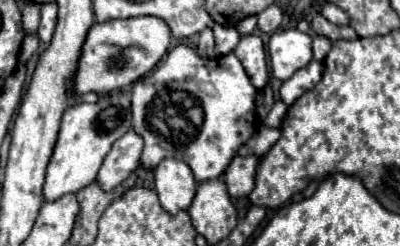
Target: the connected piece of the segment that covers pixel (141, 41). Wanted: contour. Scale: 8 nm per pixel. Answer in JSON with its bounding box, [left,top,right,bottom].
[73,16,171,94]

